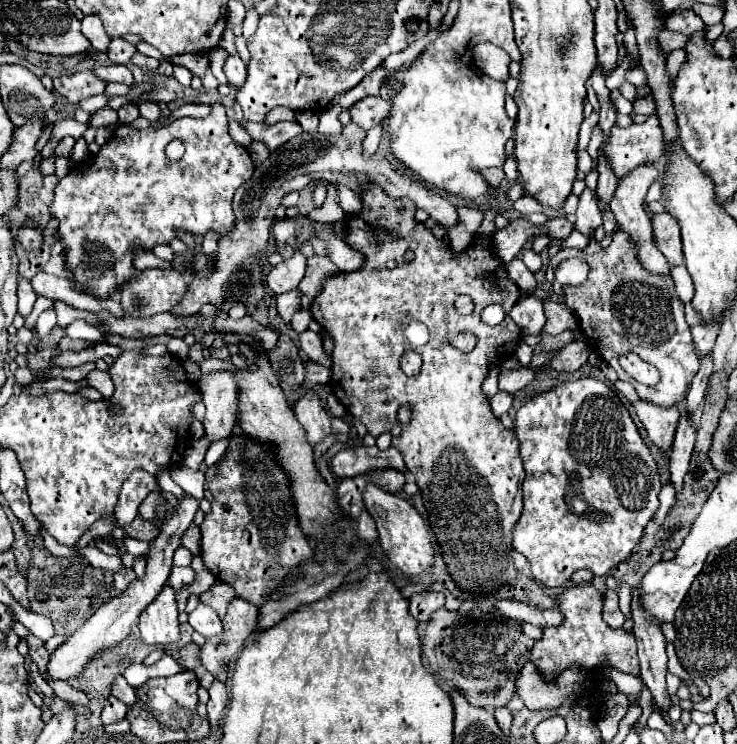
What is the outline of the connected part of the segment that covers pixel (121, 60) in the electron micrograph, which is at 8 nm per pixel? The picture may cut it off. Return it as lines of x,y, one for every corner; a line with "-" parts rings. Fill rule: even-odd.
111,39
107,57
109,57
111,63
115,63
115,65
125,65
125,63
131,61
133,53
135,53
135,45
133,45
133,43
127,43
127,41
123,41
123,39

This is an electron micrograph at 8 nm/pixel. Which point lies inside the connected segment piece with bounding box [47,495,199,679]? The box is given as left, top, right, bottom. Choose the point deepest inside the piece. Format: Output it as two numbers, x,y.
113,621

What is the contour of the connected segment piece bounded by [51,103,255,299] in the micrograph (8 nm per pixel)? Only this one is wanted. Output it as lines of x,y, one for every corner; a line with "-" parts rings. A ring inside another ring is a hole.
215,103
211,105
211,113
205,117
205,119
195,119
195,117
181,117
177,121
173,121
171,125
163,127
163,129
143,129
143,131
137,131
137,129
131,129
127,125
119,127
115,133
119,133
119,137
113,137
109,143
105,143
101,147
101,151
81,163
77,163
71,173
67,177
63,177
59,181
59,185
55,187
55,201
51,203
51,215
55,219
59,219
59,239
65,247
65,257
67,257
67,267
71,269
73,277
75,277
75,289
77,291
95,291
95,295
99,299
107,299
109,297
109,291
119,287
123,281
129,281
131,275
135,273
133,269
133,253
139,251
139,249
153,249
157,243
169,243
171,239
175,239
175,231
177,229
183,229
183,231
189,231
191,235
205,235
207,231
217,231
219,235
225,235
229,233
233,227
235,227
235,215
233,215
233,209
231,209
231,199
233,199
233,193
237,191
237,187
241,183
245,183
247,179
251,179
253,171
255,171
255,165
249,157
249,151
245,147
241,147
239,143
233,141
233,137
229,135
229,129
227,129
227,115
225,115
225,107
221,103
-
167,139
181,139
183,145
185,145
185,155
179,159
179,161
171,161
165,157
165,147
167,147

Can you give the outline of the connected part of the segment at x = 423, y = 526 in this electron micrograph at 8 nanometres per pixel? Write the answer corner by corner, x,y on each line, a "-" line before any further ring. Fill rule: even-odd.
369,485
365,489
363,501
365,501
369,513
373,515
375,523
377,523
377,531
379,531
383,551
387,553
389,561
395,567
399,567
405,575
415,577
415,575
421,575
425,569
429,569
433,565
435,547
437,547
435,533
427,525
427,521
417,513
417,509
413,507
411,501
407,501
403,497
395,497
391,493
385,493
377,485

